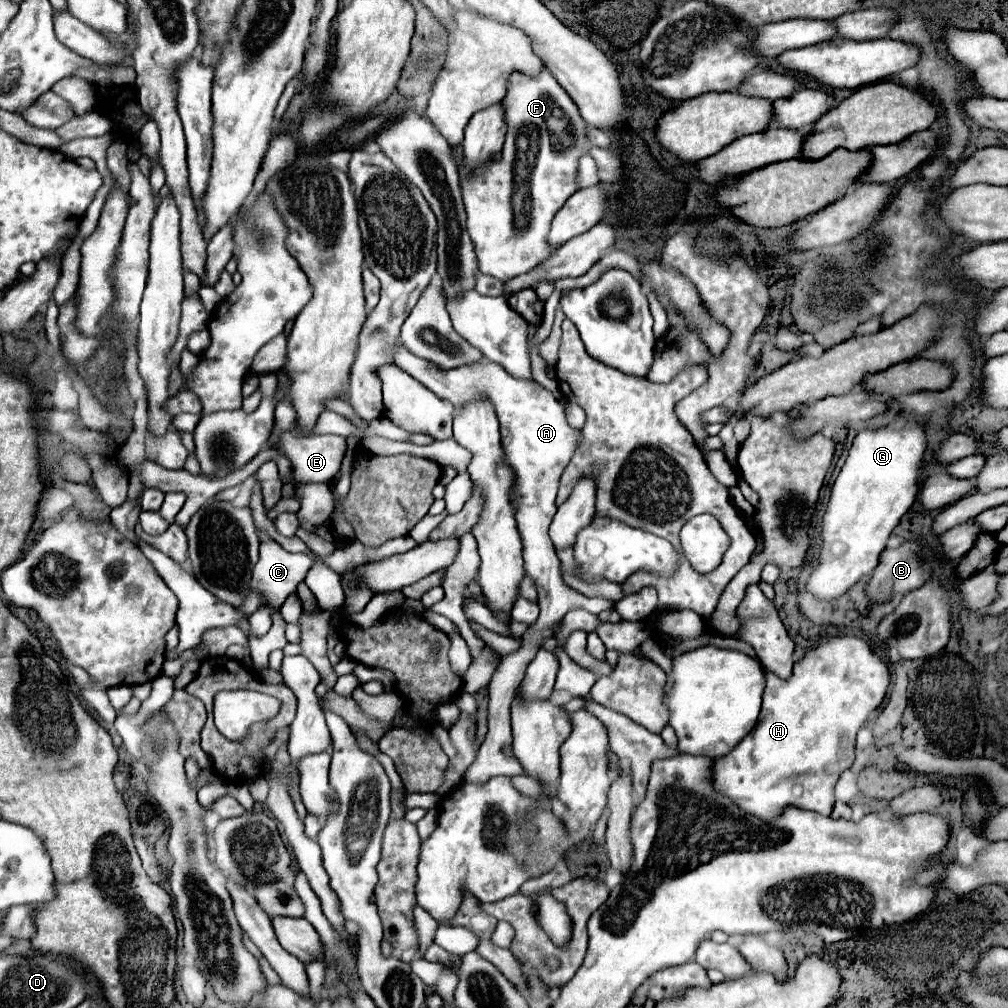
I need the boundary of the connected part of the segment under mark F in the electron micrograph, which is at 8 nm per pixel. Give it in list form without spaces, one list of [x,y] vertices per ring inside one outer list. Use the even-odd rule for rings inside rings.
[[[542,69],[534,77],[510,75],[510,87],[506,87],[502,107],[508,125],[502,157],[476,169],[474,175],[464,181],[462,197],[468,215],[468,233],[474,243],[480,271],[496,279],[512,279],[532,271],[554,251],[554,247],[548,245],[546,235],[554,213],[574,191],[578,191],[578,159],[588,153],[590,141],[586,137],[586,121],[580,117],[578,107],[548,69]],[[518,185],[526,185],[522,197],[528,201],[526,211],[530,211],[524,227],[516,225],[514,213],[518,211],[514,207]]]

